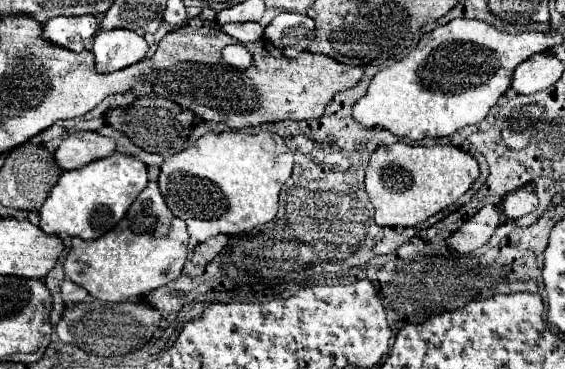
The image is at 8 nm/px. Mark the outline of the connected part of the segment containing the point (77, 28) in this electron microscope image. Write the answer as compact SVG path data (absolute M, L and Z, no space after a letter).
M57 16L45 24L43 36L59 46L65 46L73 52L85 50L85 42L99 30L95 16Z

